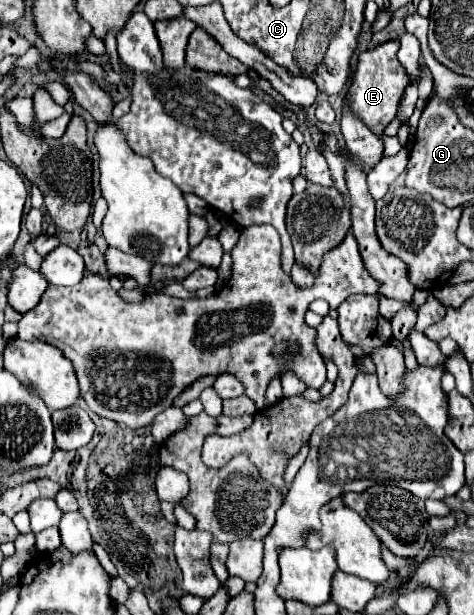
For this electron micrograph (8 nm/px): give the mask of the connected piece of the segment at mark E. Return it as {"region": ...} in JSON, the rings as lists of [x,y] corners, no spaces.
{"region":[[[388,41],[372,51],[364,51],[358,57],[358,67],[352,77],[352,85],[346,95],[346,105],[348,109],[366,125],[370,131],[378,137],[382,137],[384,129],[392,123],[396,117],[396,109],[400,103],[400,97],[408,85],[406,71],[402,69],[396,53],[398,53],[398,41]]]}

